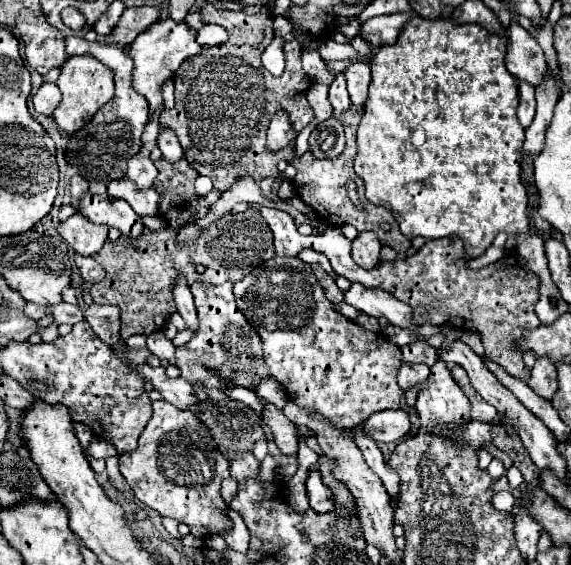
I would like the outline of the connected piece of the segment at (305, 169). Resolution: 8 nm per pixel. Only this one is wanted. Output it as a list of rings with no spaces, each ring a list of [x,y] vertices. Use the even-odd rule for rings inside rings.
[[[351,103],[349,109],[343,111],[341,117],[339,117],[339,121],[343,123],[345,137],[347,138],[343,155],[335,157],[333,161],[319,161],[319,159],[313,157],[311,153],[305,153],[305,155],[301,155],[301,157],[299,157],[299,155],[293,157],[291,165],[297,169],[297,175],[293,177],[293,187],[295,187],[297,195],[303,199],[303,203],[315,209],[315,213],[317,213],[317,217],[319,217],[321,221],[325,221],[325,223],[329,223],[329,225],[335,225],[335,227],[341,227],[341,225],[347,223],[347,225],[353,225],[357,231],[373,231],[373,233],[379,237],[379,241],[381,241],[383,245],[393,247],[397,253],[399,253],[399,251],[407,251],[407,249],[411,247],[411,241],[401,235],[399,225],[397,225],[393,213],[391,213],[389,209],[385,209],[385,207],[379,207],[379,205],[369,203],[369,201],[365,199],[363,181],[357,179],[355,173],[353,173],[353,153],[357,153],[355,129],[357,129],[357,125],[359,125],[359,121],[361,121],[361,115],[363,115],[363,107]],[[347,181],[355,181],[355,183],[357,183],[357,193],[359,193],[359,197],[361,197],[361,201],[363,201],[363,205],[365,205],[365,211],[359,211],[359,209],[353,207],[351,199],[349,199],[349,195],[347,195],[347,187],[345,187]],[[379,221],[389,221],[389,223],[391,223],[391,231],[389,231],[389,233],[381,231],[381,229],[379,229]]]

